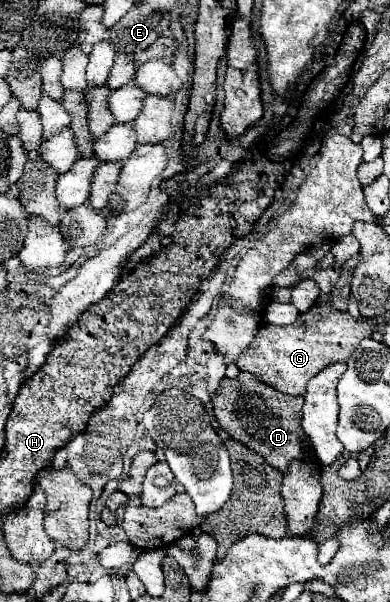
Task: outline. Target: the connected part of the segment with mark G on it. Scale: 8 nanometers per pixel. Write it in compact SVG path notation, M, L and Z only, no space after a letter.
M352 234L342 236L333 243L331 252L336 260L326 270L298 272L294 266L290 266L290 270L276 276L275 287L292 287L299 280L312 278L320 286L320 296L318 296L316 304L312 308L308 308L306 312L298 314L298 320L290 326L262 324L254 344L246 352L242 352L242 356L238 356L238 360L236 360L236 366L240 370L254 374L264 384L276 388L278 392L290 394L290 396L302 396L306 392L306 384L312 376L316 376L320 370L324 370L332 362L348 362L348 358L352 356L356 346L364 338L370 338L368 320L356 322L348 312L340 312L338 308L334 308L334 312L326 312L326 302L330 298L330 290L334 288L334 284L340 276L342 264L346 262L346 258L352 258L354 254L360 252L360 244Z

